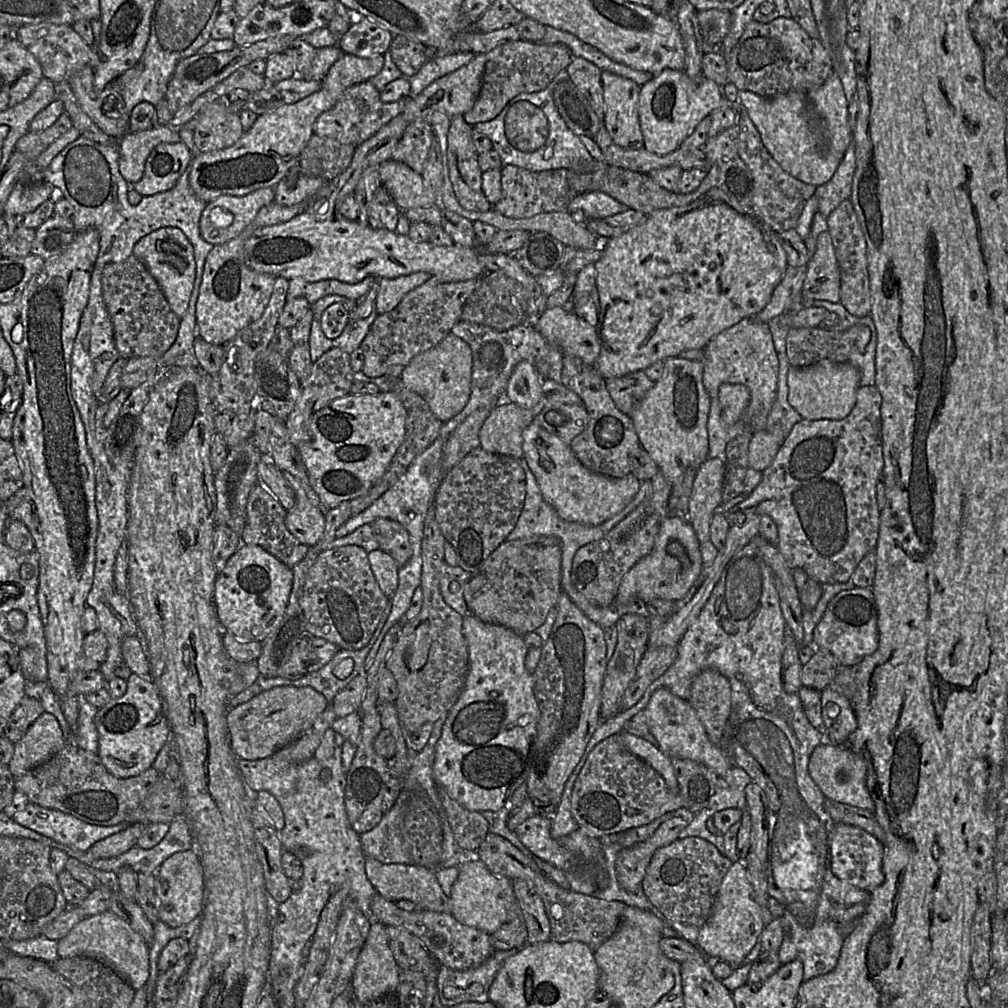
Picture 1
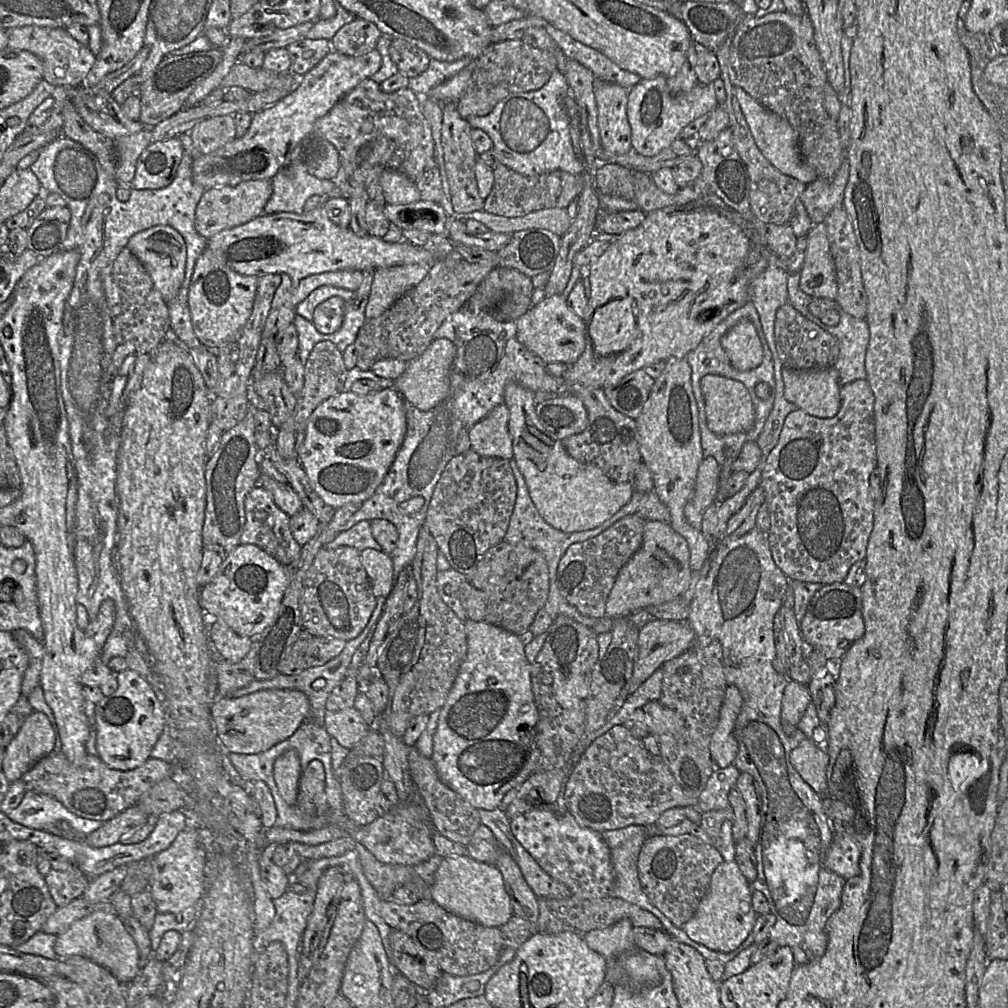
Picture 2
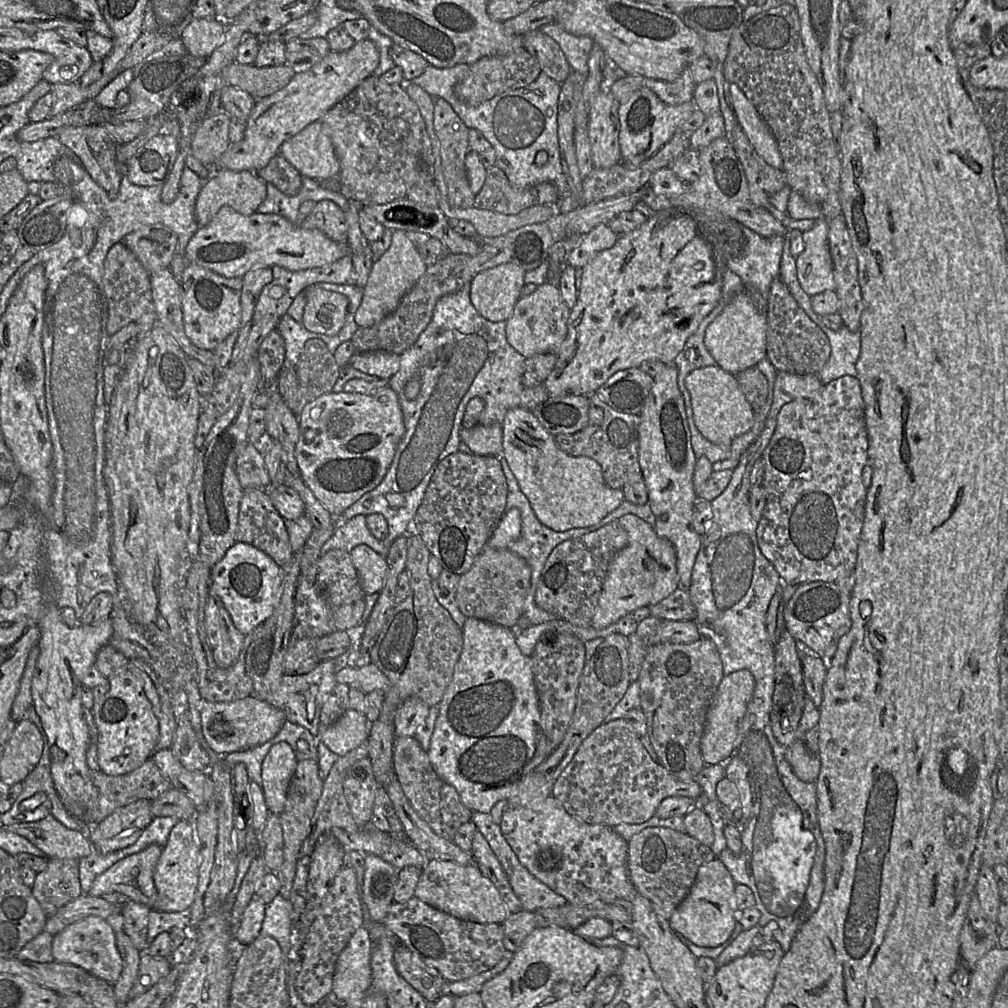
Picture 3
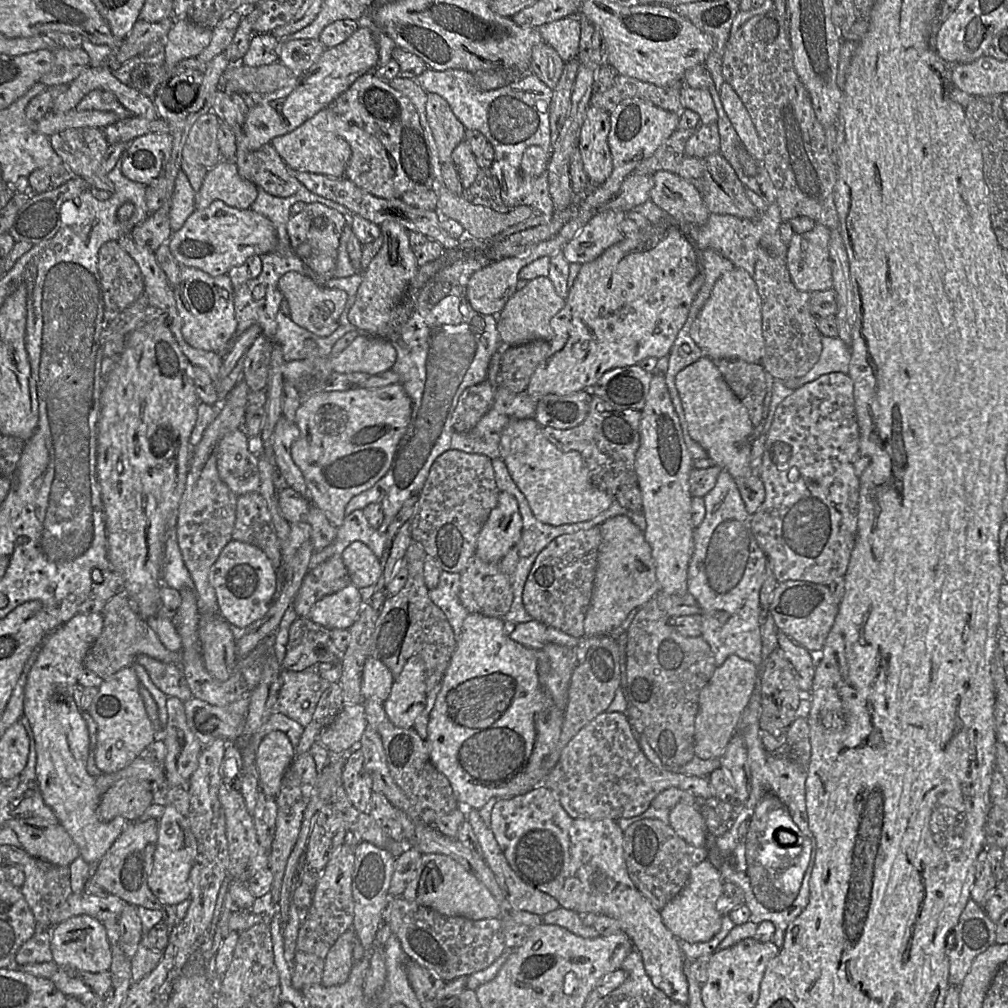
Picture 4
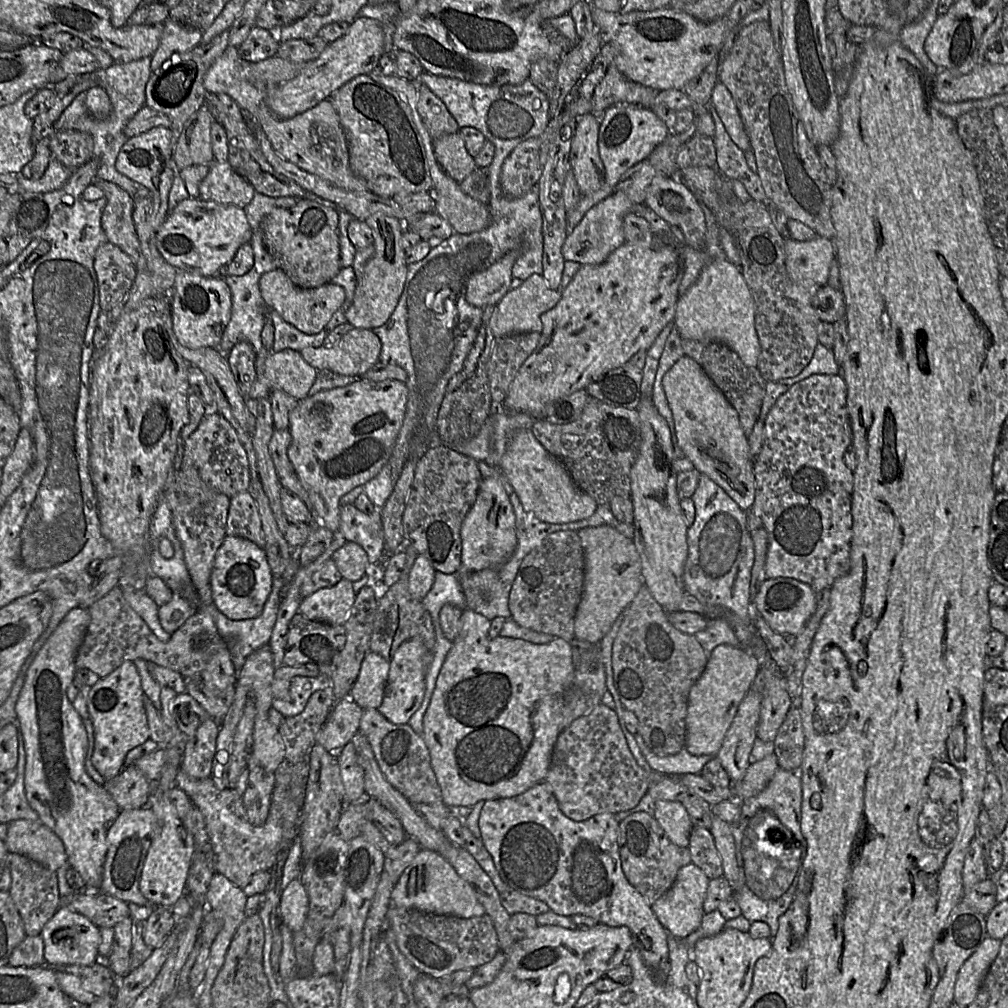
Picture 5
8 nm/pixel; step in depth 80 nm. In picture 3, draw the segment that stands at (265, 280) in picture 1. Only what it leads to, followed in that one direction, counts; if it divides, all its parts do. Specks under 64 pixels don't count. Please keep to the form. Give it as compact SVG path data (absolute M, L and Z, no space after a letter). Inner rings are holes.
M187 263L183 271L181 304L184 331L189 340L200 349L213 351L240 325L242 278L226 278L194 263Z

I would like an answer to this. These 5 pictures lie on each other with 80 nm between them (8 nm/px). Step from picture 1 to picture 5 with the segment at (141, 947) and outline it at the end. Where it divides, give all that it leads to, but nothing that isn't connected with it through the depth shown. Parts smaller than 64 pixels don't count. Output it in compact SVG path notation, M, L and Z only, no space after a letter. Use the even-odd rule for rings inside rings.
M60 906L52 918L41 931L44 941L44 958L47 965L66 966L84 965L88 966L100 961L98 947L101 942L101 931L87 917Z

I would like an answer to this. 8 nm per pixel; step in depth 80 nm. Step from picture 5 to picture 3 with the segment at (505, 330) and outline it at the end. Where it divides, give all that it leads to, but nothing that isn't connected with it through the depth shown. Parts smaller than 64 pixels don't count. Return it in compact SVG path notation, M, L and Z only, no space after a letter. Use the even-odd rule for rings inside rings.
M545 282L529 295L517 301L511 317L506 321L506 337L509 344L525 358L538 354L557 355L567 337L571 309L561 296L556 284Z

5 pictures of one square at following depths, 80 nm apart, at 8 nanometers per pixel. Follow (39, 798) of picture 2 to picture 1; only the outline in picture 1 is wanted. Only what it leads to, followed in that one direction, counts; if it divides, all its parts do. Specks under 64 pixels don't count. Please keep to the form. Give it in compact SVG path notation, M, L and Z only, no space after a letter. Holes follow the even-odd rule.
M30 801L24 810L11 819L23 827L80 851L88 851L97 841L130 825L126 821L114 826L89 824L70 814L44 808Z

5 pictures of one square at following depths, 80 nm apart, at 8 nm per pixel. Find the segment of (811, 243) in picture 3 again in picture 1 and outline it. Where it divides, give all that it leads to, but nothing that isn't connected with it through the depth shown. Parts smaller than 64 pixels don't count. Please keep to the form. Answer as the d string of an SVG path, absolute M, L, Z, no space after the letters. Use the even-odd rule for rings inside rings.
M828 231L817 237L815 252L807 265L803 297L832 303L840 301L840 268Z

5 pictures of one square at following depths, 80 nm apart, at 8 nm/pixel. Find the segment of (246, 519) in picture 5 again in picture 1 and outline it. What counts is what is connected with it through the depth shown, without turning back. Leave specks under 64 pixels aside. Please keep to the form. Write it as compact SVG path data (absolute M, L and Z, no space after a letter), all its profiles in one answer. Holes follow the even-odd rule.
M258 483L251 491L247 503L247 523L242 534L244 545L260 546L287 567L292 568L307 554L310 547L302 544L287 528L288 511L265 488Z

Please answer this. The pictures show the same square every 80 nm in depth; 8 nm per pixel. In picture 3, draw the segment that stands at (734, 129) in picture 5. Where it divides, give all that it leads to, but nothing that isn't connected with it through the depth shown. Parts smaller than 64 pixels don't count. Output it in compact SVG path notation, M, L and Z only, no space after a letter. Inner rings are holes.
M730 84L729 93L736 120L751 145L768 165L782 171L783 159L777 141L766 122L736 84Z

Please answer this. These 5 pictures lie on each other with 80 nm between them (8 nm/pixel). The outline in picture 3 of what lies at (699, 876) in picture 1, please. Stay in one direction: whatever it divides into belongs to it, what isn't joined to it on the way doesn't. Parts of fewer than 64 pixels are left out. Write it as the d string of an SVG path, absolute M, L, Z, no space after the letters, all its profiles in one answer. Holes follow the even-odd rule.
M664 827L645 828L627 842L630 879L666 920L689 894L699 868L715 859L716 854L710 847L686 833Z

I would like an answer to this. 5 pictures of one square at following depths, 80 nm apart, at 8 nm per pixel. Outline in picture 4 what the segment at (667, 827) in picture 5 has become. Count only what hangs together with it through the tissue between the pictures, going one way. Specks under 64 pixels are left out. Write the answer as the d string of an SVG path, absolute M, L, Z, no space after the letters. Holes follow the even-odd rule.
M676 805L669 810L668 825L689 845L706 847L708 830L698 806Z

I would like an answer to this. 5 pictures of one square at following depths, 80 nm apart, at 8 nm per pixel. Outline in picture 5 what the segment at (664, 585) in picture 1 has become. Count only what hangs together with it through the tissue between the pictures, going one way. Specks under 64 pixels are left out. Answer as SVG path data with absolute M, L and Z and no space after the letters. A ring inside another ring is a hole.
M612 526L587 527L577 533L584 550L585 576L574 634L577 640L598 644L644 586L641 558L633 539Z

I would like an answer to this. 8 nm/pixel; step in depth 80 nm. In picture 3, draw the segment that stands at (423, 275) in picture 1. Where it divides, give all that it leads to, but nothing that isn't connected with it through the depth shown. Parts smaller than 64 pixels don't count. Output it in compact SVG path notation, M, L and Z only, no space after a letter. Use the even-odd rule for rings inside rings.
M393 230L390 247L373 263L368 281L363 288L362 301L355 313L358 327L373 326L392 313L402 297L425 273L427 267L418 248L411 243L405 231Z

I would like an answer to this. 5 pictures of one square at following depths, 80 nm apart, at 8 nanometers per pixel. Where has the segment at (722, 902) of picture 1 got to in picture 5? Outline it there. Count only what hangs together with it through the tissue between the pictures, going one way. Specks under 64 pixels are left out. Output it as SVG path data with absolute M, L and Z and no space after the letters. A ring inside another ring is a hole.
M691 863L678 871L672 887L651 905L653 912L669 934L684 939L700 928L705 915L703 904L709 882L710 879L706 874Z

